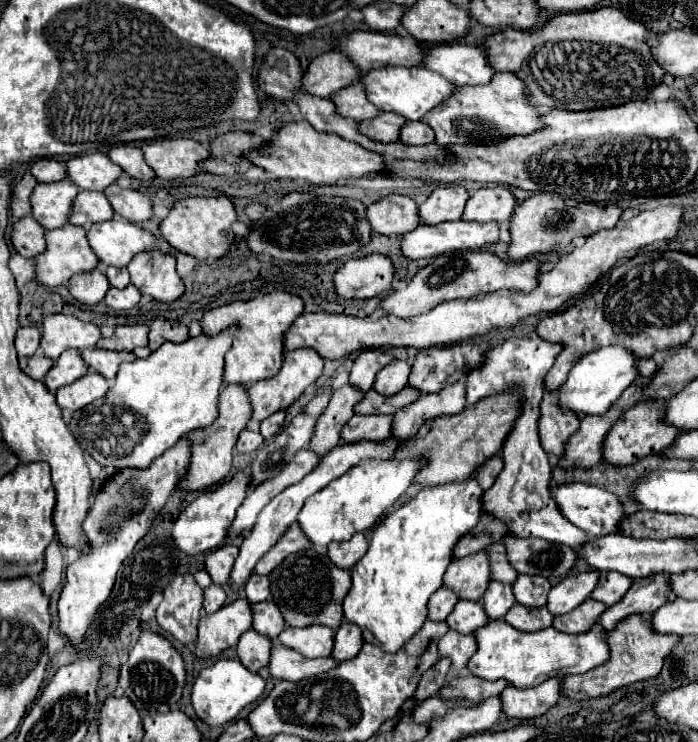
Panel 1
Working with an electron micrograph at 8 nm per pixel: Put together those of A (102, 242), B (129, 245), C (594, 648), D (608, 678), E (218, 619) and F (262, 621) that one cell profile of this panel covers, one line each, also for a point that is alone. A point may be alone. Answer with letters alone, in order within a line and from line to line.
A B
C
D
E
F

